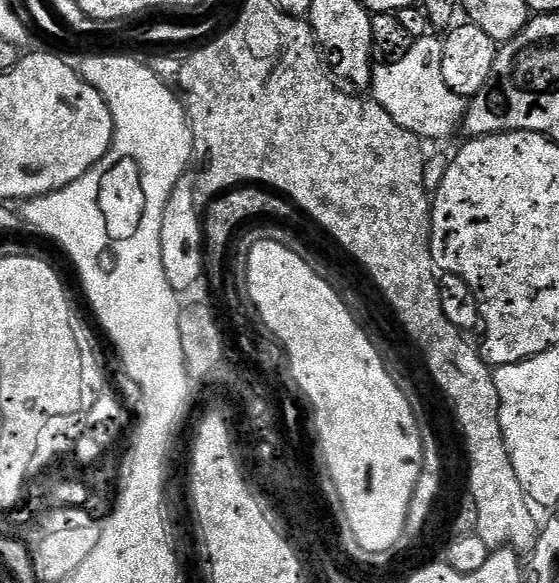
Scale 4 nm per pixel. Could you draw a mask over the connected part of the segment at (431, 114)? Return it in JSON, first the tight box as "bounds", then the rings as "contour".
{"bounds":[368,36,467,142],"contour":[[[433,36],[416,38],[412,48],[408,48],[408,56],[404,56],[404,60],[396,60],[387,66],[375,65],[368,90],[369,93],[374,93],[371,94],[373,101],[378,102],[380,108],[384,108],[384,112],[388,112],[388,116],[392,116],[396,124],[400,124],[400,128],[408,128],[408,132],[423,140],[431,138],[434,142],[442,142],[445,138],[452,137],[460,130],[466,116],[467,99],[456,96],[456,92],[452,92],[452,88],[444,84],[444,72],[440,65],[440,42]]]}

